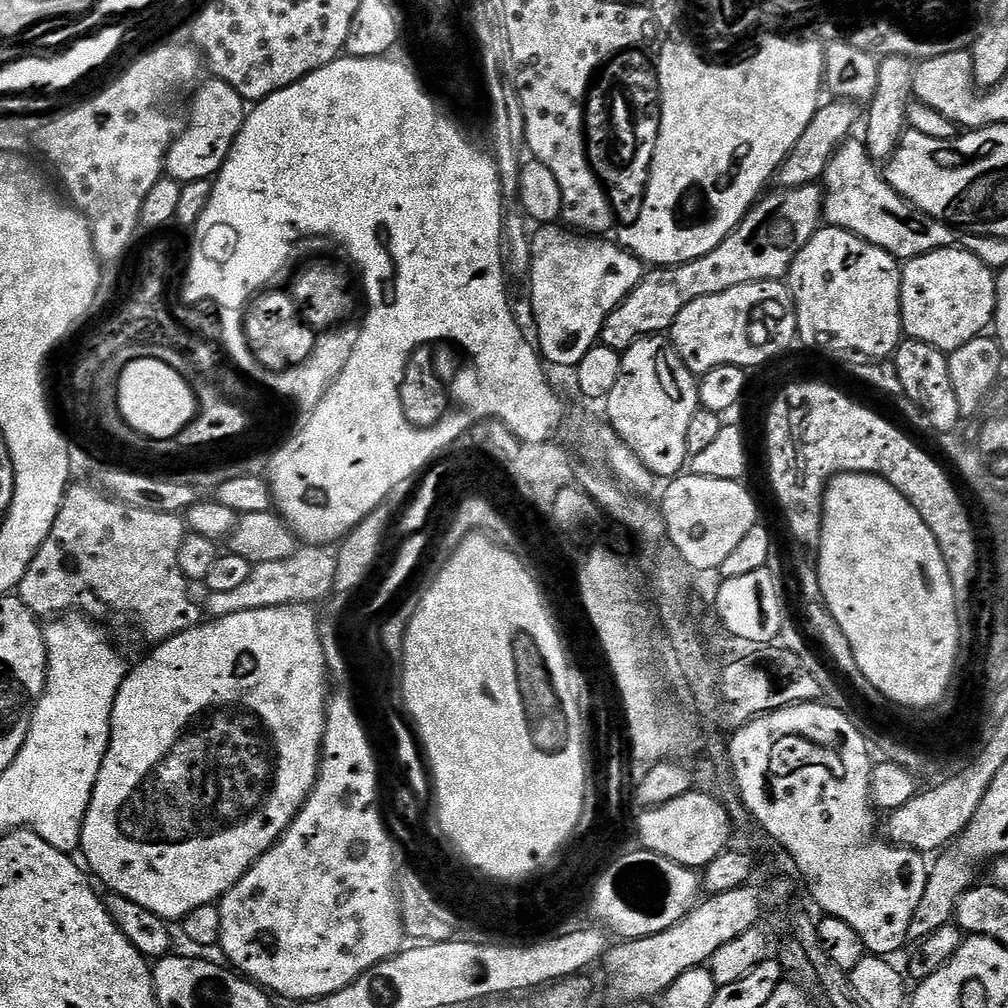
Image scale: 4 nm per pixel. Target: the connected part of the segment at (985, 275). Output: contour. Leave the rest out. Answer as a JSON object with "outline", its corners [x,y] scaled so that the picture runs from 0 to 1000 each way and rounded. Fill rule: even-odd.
{"outline":[[[949,244],[947,246],[933,246],[929,250],[920,250],[914,254],[908,254],[907,257],[900,259],[896,263],[893,271],[893,319],[895,329],[898,334],[914,337],[915,339],[923,339],[923,343],[934,345],[938,351],[950,347],[950,343],[958,343],[958,339],[962,339],[962,335],[977,332],[981,328],[982,322],[985,320],[988,312],[988,274],[985,267],[979,266],[978,263],[966,252],[956,249],[955,246]]]}

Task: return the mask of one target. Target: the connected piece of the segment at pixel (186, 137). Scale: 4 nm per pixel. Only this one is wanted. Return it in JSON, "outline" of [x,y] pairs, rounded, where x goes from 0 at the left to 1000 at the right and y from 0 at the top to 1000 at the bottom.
{"outline":[[[213,77],[204,79],[193,88],[194,108],[190,111],[190,120],[188,121],[187,128],[184,131],[182,128],[172,139],[165,156],[166,174],[178,183],[188,183],[193,179],[210,179],[224,161],[234,140],[234,134],[242,123],[243,99],[224,81]]]}

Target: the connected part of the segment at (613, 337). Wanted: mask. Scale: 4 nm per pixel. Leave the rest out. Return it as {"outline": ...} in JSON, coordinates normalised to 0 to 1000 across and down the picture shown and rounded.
{"outline":[[[810,183],[770,188],[767,194],[759,193],[741,210],[738,219],[704,248],[704,252],[685,260],[651,264],[640,269],[635,283],[601,315],[594,340],[618,351],[637,333],[662,330],[675,309],[692,296],[704,296],[704,292],[716,292],[716,288],[728,288],[728,284],[744,280],[777,279],[792,248],[796,248],[814,225],[816,209],[817,191]]]}

